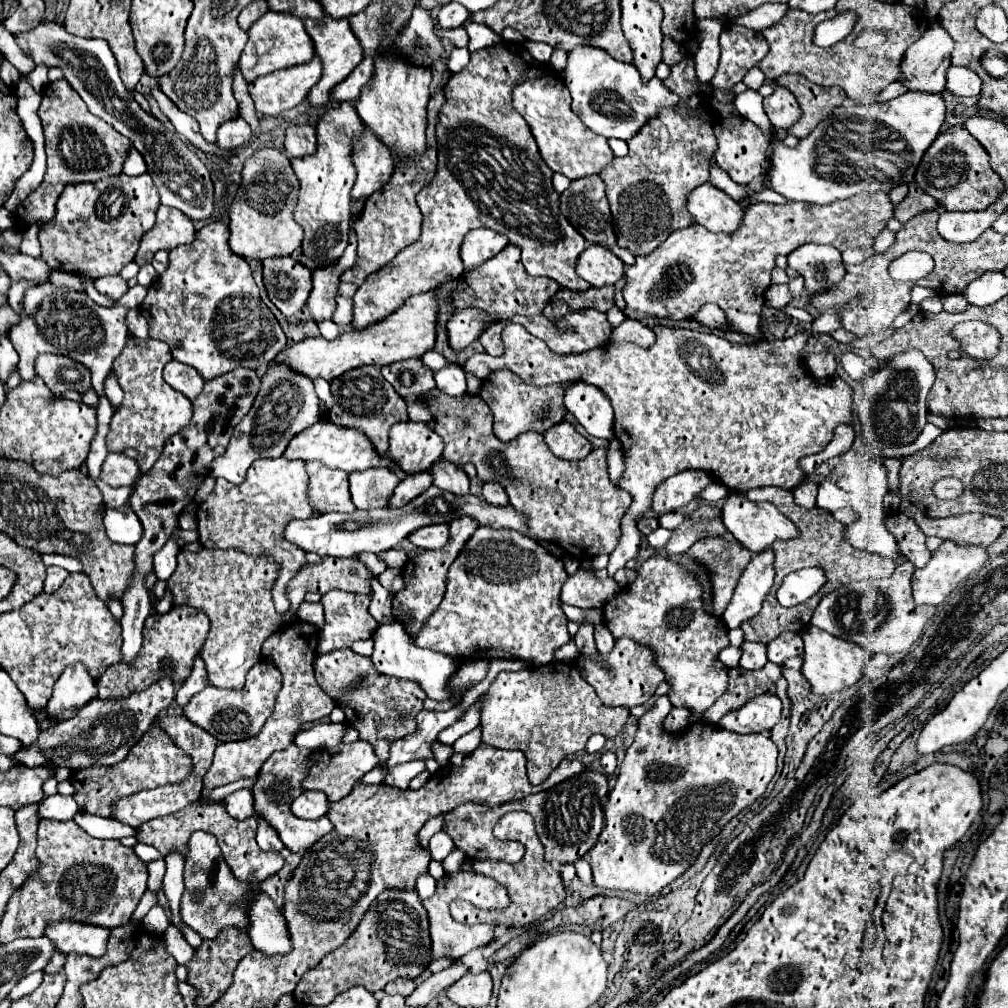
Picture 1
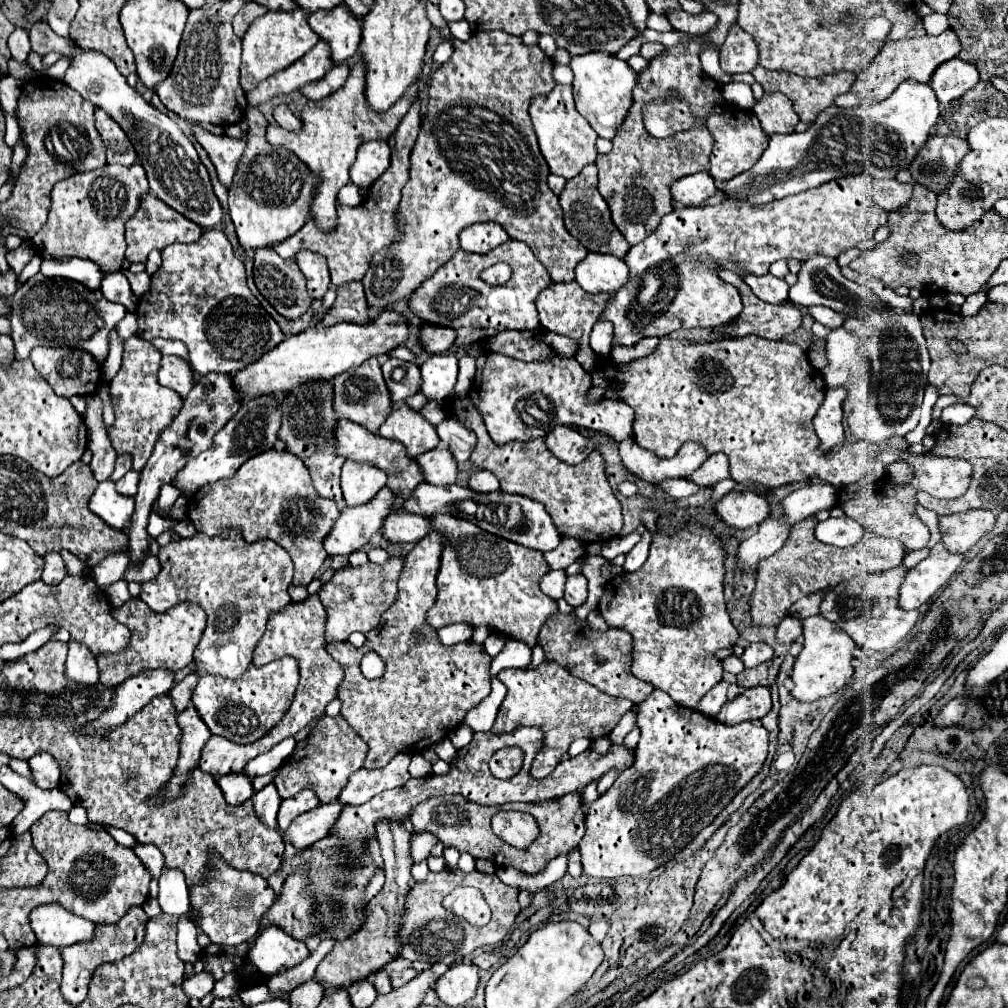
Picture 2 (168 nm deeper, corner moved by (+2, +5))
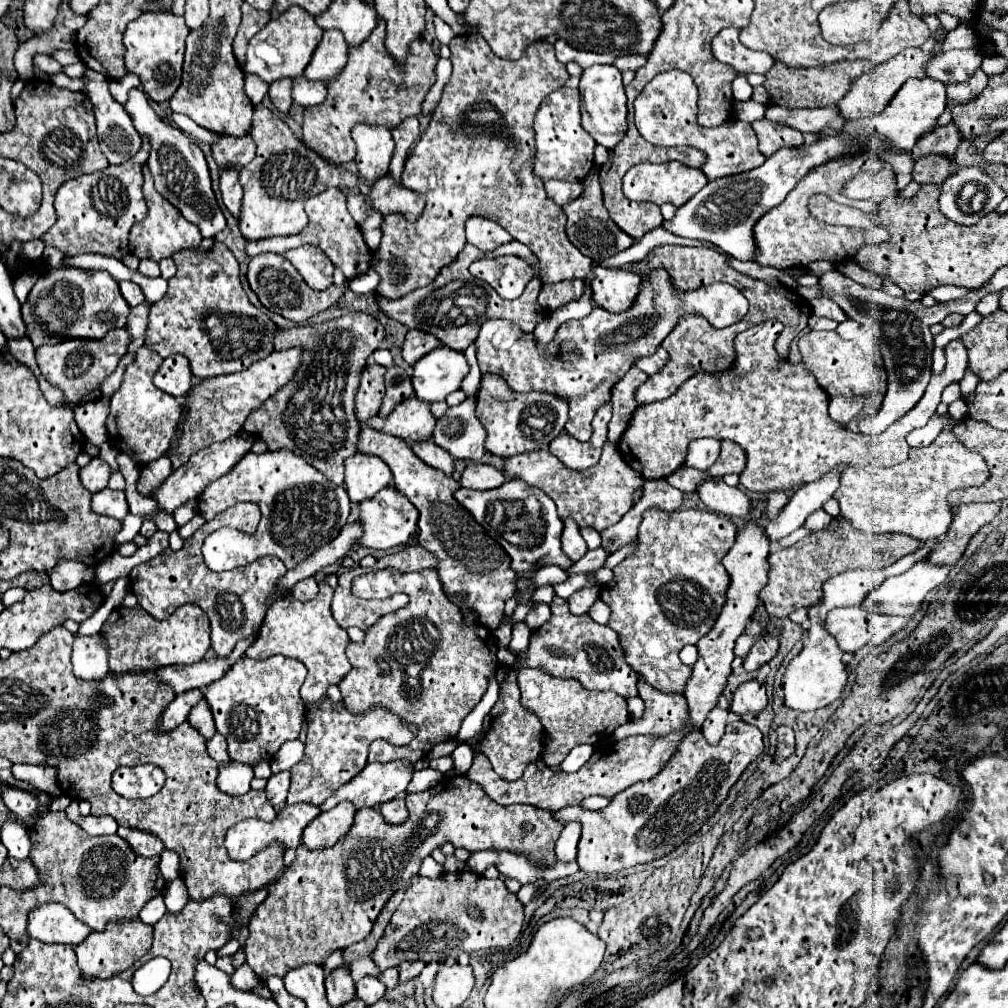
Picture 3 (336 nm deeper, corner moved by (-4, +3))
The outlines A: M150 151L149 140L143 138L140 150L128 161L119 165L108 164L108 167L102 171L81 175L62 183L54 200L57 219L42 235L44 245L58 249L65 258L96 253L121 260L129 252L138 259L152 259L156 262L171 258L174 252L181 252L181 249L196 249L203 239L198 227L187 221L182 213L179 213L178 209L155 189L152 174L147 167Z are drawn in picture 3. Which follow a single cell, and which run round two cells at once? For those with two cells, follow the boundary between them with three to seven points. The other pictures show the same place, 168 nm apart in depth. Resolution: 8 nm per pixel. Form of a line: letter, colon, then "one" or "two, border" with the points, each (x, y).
A: two, border (146, 164), (142, 168), (142, 196), (146, 211), (128, 231), (129, 251)

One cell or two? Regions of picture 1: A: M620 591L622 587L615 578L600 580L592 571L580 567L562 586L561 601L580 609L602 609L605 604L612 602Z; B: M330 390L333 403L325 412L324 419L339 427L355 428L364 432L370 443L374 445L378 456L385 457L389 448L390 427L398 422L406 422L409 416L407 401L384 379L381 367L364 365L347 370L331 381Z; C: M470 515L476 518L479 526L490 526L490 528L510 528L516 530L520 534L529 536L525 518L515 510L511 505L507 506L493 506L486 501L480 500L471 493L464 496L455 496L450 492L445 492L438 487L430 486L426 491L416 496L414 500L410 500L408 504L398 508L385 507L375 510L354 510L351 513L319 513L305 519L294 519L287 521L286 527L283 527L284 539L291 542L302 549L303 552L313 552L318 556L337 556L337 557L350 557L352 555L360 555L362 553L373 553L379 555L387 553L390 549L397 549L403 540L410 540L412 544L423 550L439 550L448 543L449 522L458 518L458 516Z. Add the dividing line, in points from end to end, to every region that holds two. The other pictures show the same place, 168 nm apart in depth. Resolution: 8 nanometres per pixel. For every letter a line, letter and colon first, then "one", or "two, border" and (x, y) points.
A: one
B: one
C: two, border (448, 524), (442, 522), (425, 525), (415, 530), (408, 538)

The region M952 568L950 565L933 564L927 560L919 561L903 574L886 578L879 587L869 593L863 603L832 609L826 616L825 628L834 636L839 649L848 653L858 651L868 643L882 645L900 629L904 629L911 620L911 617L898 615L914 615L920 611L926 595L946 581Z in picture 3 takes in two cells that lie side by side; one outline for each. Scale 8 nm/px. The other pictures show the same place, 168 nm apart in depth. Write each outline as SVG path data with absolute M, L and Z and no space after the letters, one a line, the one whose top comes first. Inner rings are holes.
M927 560L919 561L903 574L886 578L879 587L869 593L861 605L870 612L883 615L914 615L922 609L926 595L946 581L952 568L950 565L933 564Z
M861 604L834 608L826 616L825 628L834 636L842 651L854 653L864 645L882 645L900 629L904 629L911 617L883 615L868 611Z

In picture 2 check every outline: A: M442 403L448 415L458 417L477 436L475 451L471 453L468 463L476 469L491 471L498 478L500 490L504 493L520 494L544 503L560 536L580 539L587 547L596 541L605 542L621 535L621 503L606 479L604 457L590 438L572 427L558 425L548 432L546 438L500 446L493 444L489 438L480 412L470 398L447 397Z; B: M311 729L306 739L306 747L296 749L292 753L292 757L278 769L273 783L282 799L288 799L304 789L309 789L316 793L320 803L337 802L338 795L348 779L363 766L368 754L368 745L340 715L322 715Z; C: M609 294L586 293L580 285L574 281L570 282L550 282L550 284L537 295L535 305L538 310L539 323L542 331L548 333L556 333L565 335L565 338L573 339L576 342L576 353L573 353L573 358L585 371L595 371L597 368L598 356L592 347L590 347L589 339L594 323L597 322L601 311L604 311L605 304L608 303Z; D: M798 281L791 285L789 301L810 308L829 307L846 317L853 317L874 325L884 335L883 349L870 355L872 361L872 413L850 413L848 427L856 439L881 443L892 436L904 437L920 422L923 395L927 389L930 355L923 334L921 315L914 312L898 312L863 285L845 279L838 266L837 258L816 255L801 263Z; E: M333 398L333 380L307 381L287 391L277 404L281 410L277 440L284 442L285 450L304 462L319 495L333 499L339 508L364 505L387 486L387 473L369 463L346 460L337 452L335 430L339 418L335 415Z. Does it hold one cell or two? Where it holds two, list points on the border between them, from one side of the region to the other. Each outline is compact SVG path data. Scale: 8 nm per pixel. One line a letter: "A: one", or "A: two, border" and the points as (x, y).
A: two, border (545, 438), (545, 446), (556, 457), (568, 464), (581, 462), (595, 450)
B: one
C: one
D: one
E: two, border (347, 460), (340, 467), (339, 480), (339, 487), (346, 504)

